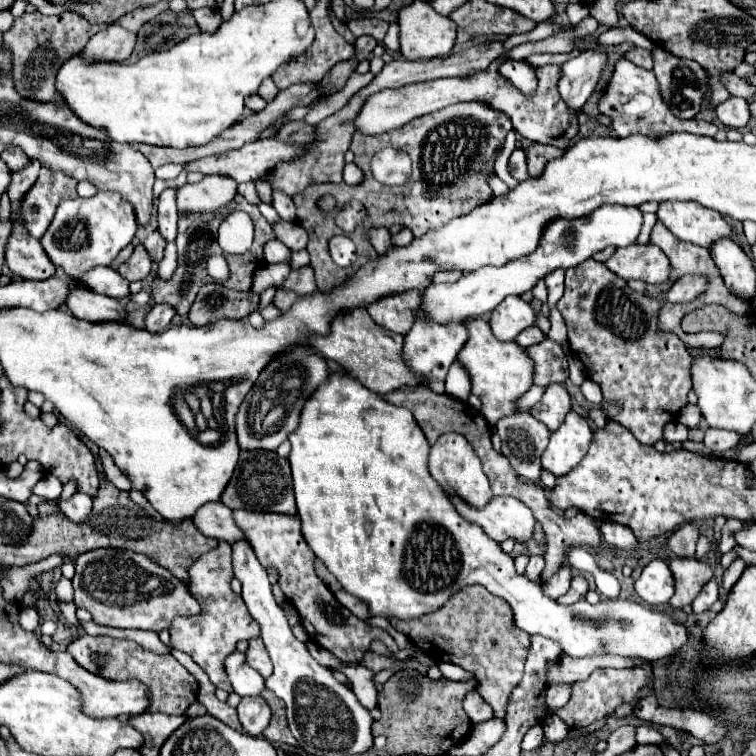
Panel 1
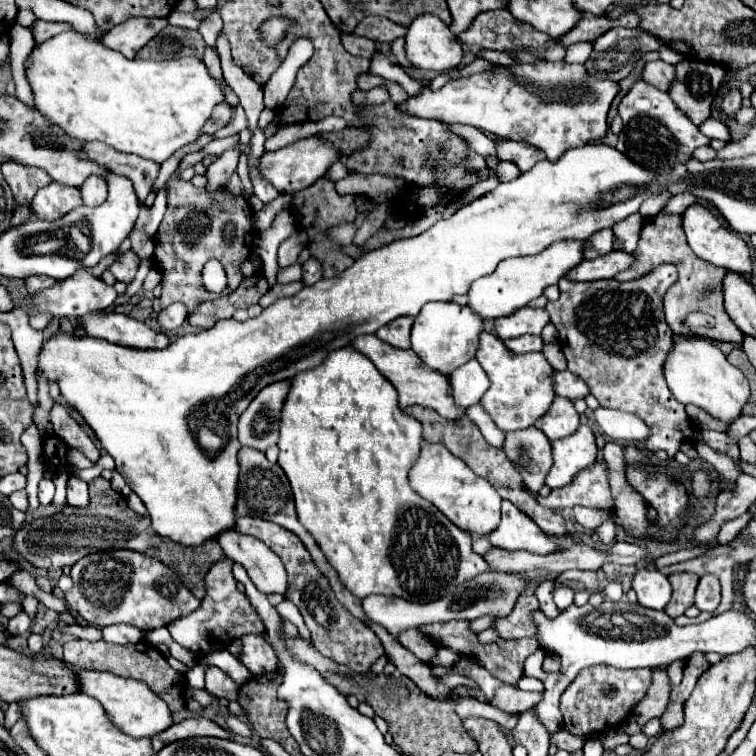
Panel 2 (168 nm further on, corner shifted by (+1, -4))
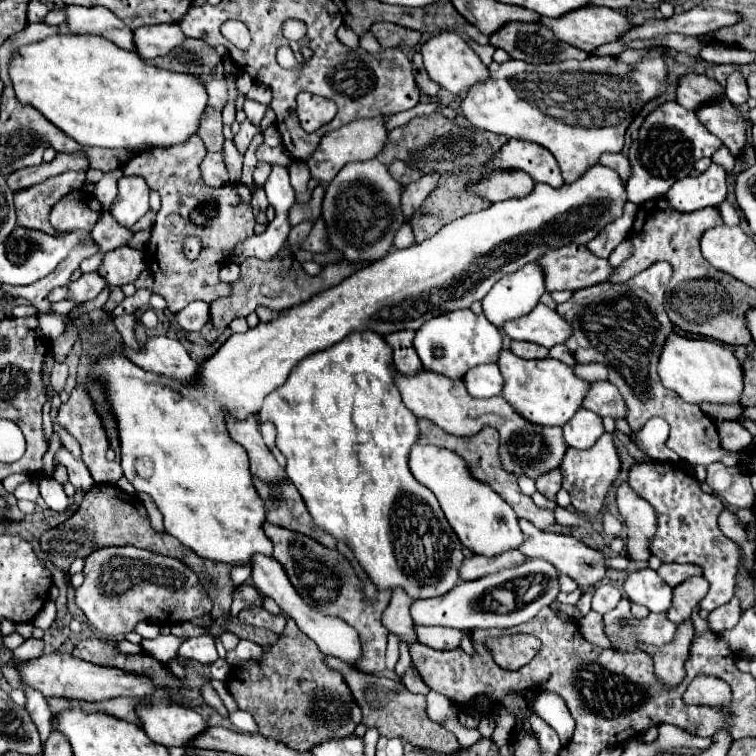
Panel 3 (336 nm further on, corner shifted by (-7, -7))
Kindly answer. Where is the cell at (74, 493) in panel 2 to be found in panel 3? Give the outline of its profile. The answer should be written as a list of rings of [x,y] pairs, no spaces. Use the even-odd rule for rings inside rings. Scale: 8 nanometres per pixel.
[[[61,447],[61,449],[57,451],[57,459],[61,461],[61,465],[67,467],[67,471],[69,471],[69,481],[73,483],[73,487],[75,487],[77,491],[89,491],[89,489],[95,485],[95,481],[93,481],[89,469],[85,467],[85,463],[83,463],[81,459],[73,459],[71,453],[69,453],[65,447]]]

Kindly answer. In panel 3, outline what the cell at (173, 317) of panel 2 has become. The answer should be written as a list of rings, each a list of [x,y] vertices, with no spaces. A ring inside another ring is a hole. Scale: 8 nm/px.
[[[193,301],[177,315],[177,325],[185,331],[201,331],[201,327],[209,321],[209,305],[203,301]]]

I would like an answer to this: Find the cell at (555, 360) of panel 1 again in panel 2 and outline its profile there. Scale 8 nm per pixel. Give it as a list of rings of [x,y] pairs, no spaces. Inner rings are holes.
[[[569,370],[555,372],[553,376],[555,376],[557,396],[563,396],[563,398],[569,398],[569,400],[579,400],[579,398],[585,398],[585,396],[591,394],[591,390],[583,382],[583,378],[579,378],[577,374],[573,374]]]

